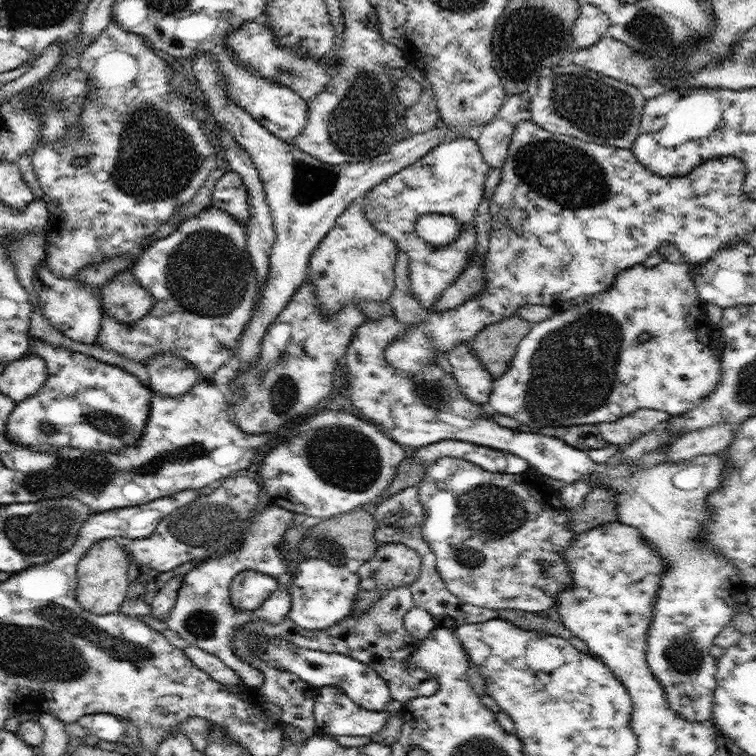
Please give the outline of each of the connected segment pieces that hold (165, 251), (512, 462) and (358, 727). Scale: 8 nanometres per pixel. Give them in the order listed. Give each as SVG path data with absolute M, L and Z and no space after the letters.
M207 206L201 212L198 212L198 214L187 218L183 223L177 225L176 230L169 236L166 236L166 238L161 240L156 239L150 243L148 248L146 248L140 256L135 258L131 272L133 272L133 276L135 276L135 279L140 283L140 286L148 290L149 294L154 297L154 306L152 306L152 310L148 312L144 318L140 318L138 322L132 322L132 324L120 324L120 322L116 322L112 316L103 314L102 324L98 336L96 337L95 345L98 346L98 348L102 348L102 350L117 352L124 356L124 358L128 358L128 360L135 360L144 365L148 364L151 358L154 358L157 354L161 354L161 352L165 352L165 354L175 354L175 356L180 356L187 364L197 370L198 381L209 382L210 378L214 376L215 370L218 370L228 358L237 354L236 350L237 346L239 346L239 340L241 339L243 331L249 327L248 322L253 312L255 294L257 292L257 276L247 250L246 226L243 226L240 221L226 213L226 211L220 211L220 209Z
M445 438L440 442L433 442L428 446L416 448L410 452L414 460L422 461L425 470L431 462L438 458L453 457L473 462L488 472L504 472L510 474L522 474L528 472L528 461L516 454L508 453L506 450L497 450L489 446L472 444L452 438Z
M320 687L317 689L313 716L317 729L324 731L325 735L334 736L372 736L384 728L392 716L401 716L403 703L390 698L389 703L381 710L366 710L356 704L340 689L340 687Z

